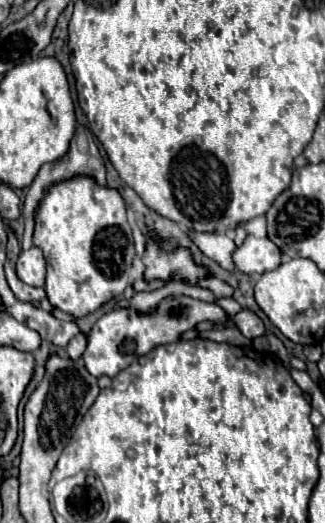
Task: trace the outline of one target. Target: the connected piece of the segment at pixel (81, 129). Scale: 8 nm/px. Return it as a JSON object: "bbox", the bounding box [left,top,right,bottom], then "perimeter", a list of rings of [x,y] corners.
{"bbox":[21,125,105,251],"perimeter":[[[77,125],[75,137],[73,137],[73,141],[71,141],[71,145],[69,145],[69,151],[67,151],[63,157],[59,157],[59,159],[55,159],[55,161],[51,161],[51,163],[45,163],[45,165],[39,169],[33,185],[29,187],[29,193],[27,193],[25,205],[23,205],[23,217],[25,217],[25,233],[23,233],[23,239],[21,239],[21,249],[23,249],[23,251],[27,251],[27,249],[33,247],[33,243],[31,243],[31,235],[33,235],[33,213],[35,213],[37,203],[41,201],[43,191],[45,191],[49,185],[53,185],[53,183],[57,183],[57,181],[63,181],[63,179],[71,179],[71,177],[75,177],[75,175],[89,175],[89,177],[97,179],[97,183],[105,185],[105,165],[103,165],[103,159],[101,159],[101,155],[99,155],[99,149],[97,149],[97,145],[95,145],[93,133],[91,133],[91,129],[89,129],[87,125]]]}

